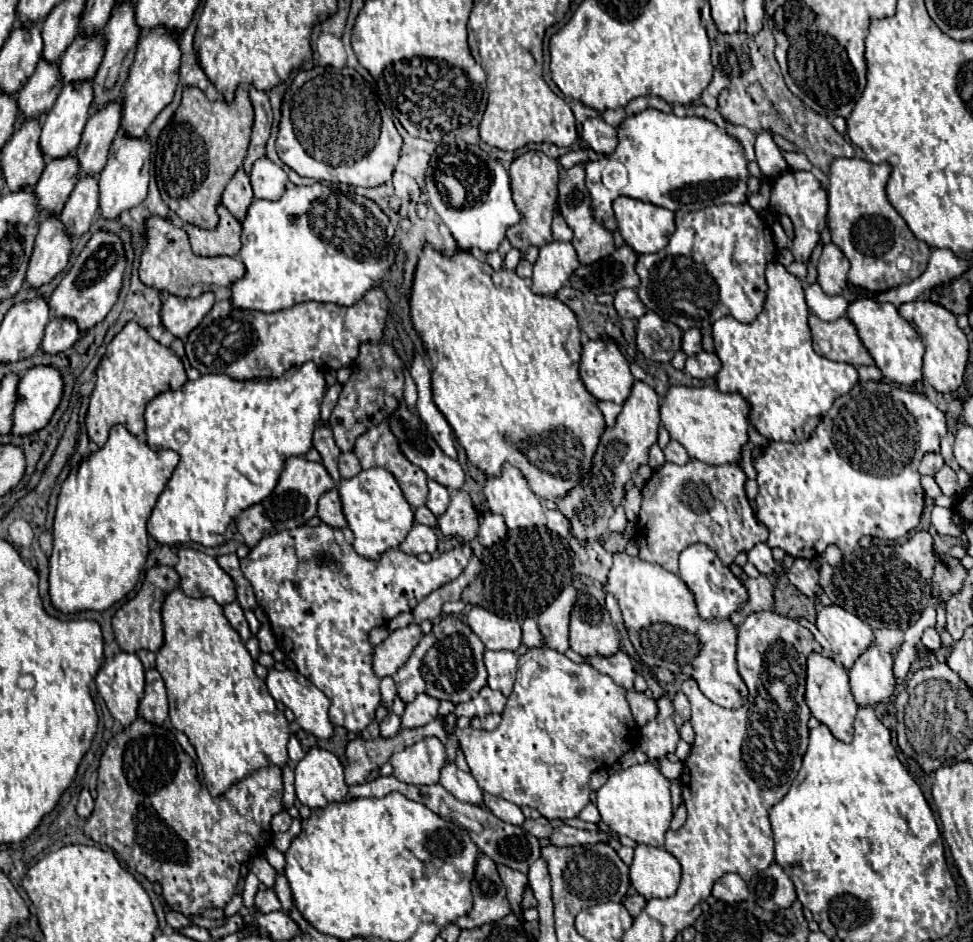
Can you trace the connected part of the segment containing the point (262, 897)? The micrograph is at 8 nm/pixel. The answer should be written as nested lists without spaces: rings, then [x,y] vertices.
[[[258,890],[258,892],[256,892],[256,898],[254,898],[254,906],[256,906],[262,914],[280,910],[280,902],[278,902],[274,890],[264,890],[264,892]]]

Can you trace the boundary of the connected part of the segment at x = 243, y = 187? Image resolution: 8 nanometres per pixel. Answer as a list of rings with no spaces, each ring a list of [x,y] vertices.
[[[240,168],[234,178],[228,182],[224,194],[222,194],[222,204],[230,210],[230,214],[236,220],[244,220],[246,210],[252,202],[254,194],[252,194],[252,186],[248,180],[248,174],[244,172],[244,168]]]

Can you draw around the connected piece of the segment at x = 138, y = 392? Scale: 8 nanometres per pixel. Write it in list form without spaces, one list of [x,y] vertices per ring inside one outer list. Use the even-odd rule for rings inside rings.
[[[128,322],[108,344],[104,358],[96,368],[96,386],[90,398],[86,428],[90,440],[102,446],[114,424],[124,424],[134,436],[144,432],[144,408],[160,392],[178,390],[186,382],[182,358],[168,346],[148,336],[138,322]]]

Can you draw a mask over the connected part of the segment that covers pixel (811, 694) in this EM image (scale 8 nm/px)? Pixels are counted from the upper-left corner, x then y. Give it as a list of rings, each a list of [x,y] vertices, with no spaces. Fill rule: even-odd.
[[[812,652],[808,656],[808,668],[806,668],[806,692],[804,692],[804,700],[812,712],[812,716],[816,720],[820,720],[822,724],[826,724],[830,728],[830,732],[842,740],[842,742],[850,742],[852,734],[854,734],[854,718],[856,718],[856,710],[858,704],[852,698],[850,692],[850,684],[848,684],[848,672],[836,664],[830,658],[824,658],[822,654]]]

